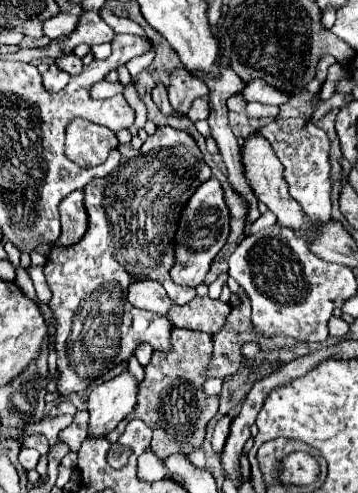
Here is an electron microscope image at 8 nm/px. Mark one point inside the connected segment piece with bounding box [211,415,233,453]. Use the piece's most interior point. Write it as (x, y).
(221, 430)

